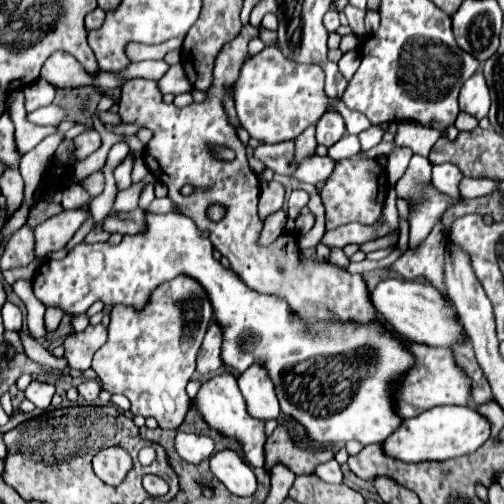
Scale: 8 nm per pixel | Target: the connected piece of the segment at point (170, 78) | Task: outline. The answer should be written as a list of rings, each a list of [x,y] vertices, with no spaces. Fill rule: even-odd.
[[[182,62],[170,66],[167,73],[158,81],[158,87],[163,95],[173,94],[176,96],[193,90]]]

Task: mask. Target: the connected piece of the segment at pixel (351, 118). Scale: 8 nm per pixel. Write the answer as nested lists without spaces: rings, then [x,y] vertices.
[[[341,102],[341,104],[335,104],[335,108],[329,108],[329,110],[331,110],[331,112],[337,112],[337,114],[343,116],[349,134],[359,134],[359,132],[363,132],[363,130],[367,130],[367,128],[371,126],[371,122],[369,122],[365,116],[361,116],[359,112],[349,110],[343,102]]]

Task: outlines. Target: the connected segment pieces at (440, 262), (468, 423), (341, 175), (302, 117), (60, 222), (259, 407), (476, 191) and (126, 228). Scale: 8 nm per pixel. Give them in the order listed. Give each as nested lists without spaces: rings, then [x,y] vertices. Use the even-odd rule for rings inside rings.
[[[441,222],[435,224],[433,232],[425,238],[417,252],[405,252],[391,268],[399,272],[405,280],[423,280],[441,294],[447,296],[445,288],[445,226]]]
[[[437,406],[423,414],[403,420],[401,426],[381,444],[383,454],[401,462],[417,464],[425,460],[449,460],[481,448],[489,438],[489,422],[471,406]]]
[[[363,152],[339,160],[321,190],[323,204],[327,208],[327,230],[335,230],[349,222],[359,222],[365,226],[375,226],[383,212],[383,202],[387,196],[387,174],[385,168],[375,160],[367,158]]]
[[[267,46],[263,52],[247,60],[235,82],[237,114],[251,138],[263,142],[295,140],[309,124],[315,124],[333,102],[323,92],[325,74],[321,66],[297,64],[281,54],[281,50]]]
[[[89,204],[77,210],[63,210],[35,228],[35,254],[45,256],[53,250],[61,250],[81,224],[89,218]]]
[[[249,368],[249,372],[243,372],[239,376],[239,388],[247,402],[249,416],[267,422],[279,418],[279,402],[273,390],[273,382],[269,376],[265,376],[263,368]]]
[[[463,178],[459,182],[461,198],[477,198],[477,196],[483,196],[483,194],[491,194],[495,188],[497,188],[497,182],[491,182],[491,180]]]
[[[141,208],[133,212],[117,212],[115,216],[107,216],[103,228],[113,234],[143,234],[145,232],[145,212]]]

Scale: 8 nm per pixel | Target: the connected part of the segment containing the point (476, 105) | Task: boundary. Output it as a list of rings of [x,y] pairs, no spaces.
[[[477,72],[477,76],[469,78],[465,82],[465,86],[461,88],[459,94],[459,108],[461,112],[467,112],[471,116],[475,116],[477,120],[485,118],[489,112],[489,88],[485,84],[485,78],[481,76],[481,72]]]

